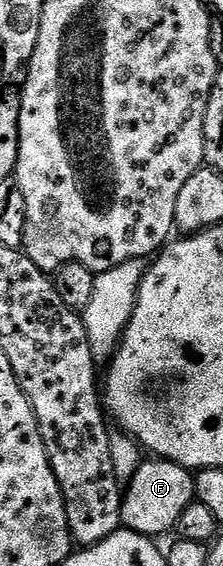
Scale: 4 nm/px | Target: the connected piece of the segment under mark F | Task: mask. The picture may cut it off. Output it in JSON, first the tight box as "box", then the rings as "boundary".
{"box":[122,459,196,539],"boundary":[[[147,459],[137,467],[130,481],[126,482],[123,493],[122,524],[152,539],[159,539],[162,533],[176,528],[181,519],[181,511],[196,500],[195,479],[192,470],[183,465],[162,459]]]}

